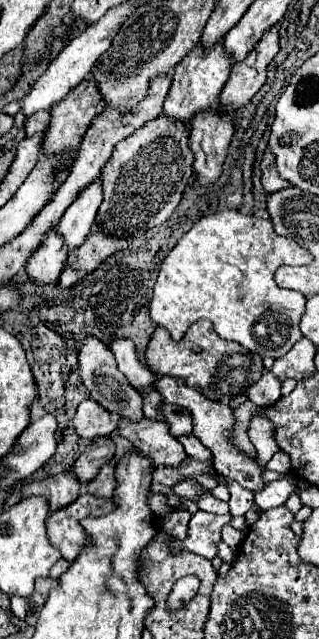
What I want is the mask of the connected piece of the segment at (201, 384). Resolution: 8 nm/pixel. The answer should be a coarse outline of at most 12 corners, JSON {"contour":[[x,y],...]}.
{"contour":[[210,321],[172,341],[156,327],[146,365],[226,405],[244,401],[262,357]]}

